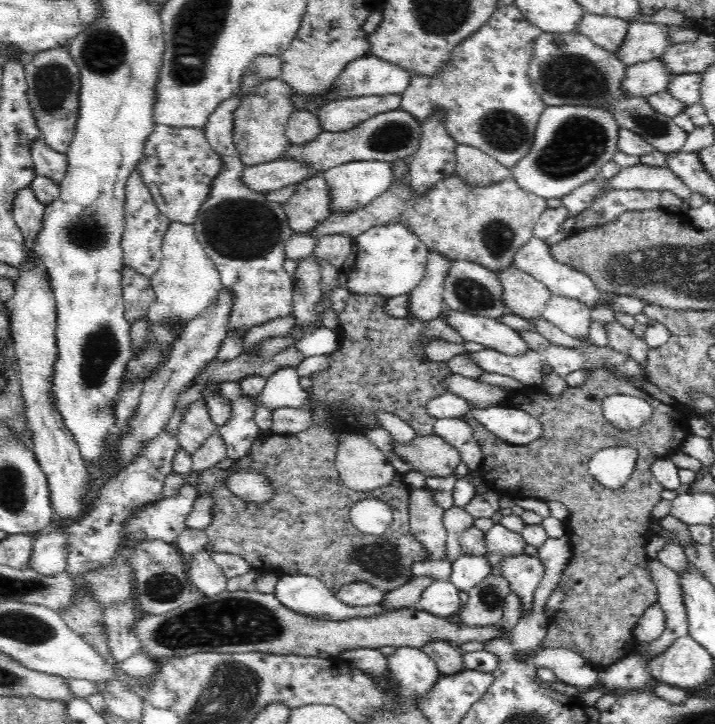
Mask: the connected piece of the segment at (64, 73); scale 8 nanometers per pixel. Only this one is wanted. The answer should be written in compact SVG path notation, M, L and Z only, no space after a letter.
M68 46L42 50L25 64L27 95L35 114L41 138L52 150L65 154L71 145L79 117L80 71L69 53Z

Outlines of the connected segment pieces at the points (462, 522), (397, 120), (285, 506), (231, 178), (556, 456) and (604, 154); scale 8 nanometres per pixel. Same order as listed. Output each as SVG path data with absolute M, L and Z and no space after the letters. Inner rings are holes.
M452 506L444 511L442 523L446 528L447 559L450 562L453 563L462 554L462 547L459 543L460 535L464 530L472 527L473 522L473 516L468 514L464 507Z
M400 107L390 112L380 113L361 122L354 128L343 130L342 132L322 131L312 142L294 146L288 146L285 156L296 159L300 163L310 165L316 174L321 174L333 166L338 166L347 162L380 160L394 162L398 159L406 158L414 154L420 148L423 135L421 122Z
M351 292L351 296L346 303L344 310L338 315L339 321L341 322L341 328L338 330L338 341L340 341L340 346L336 352L332 352L332 354L329 355L331 359L329 367L316 371L312 374L312 386L309 390L306 390L309 394L309 398L315 402L315 409L311 412L312 424L306 430L289 435L281 435L273 432L271 435L266 435L261 439L256 438L254 439L254 442L248 452L248 456L243 463L235 463L228 469L212 467L206 468L206 470L199 472L196 493L198 493L198 495L210 495L210 497L214 499L214 506L212 506L212 522L210 522L210 526L208 526L208 528L205 528L205 531L209 536L208 544L206 544L205 548L206 550L211 553L224 551L229 552L230 554L240 555L244 560L248 561L251 568L256 568L261 572L272 572L275 574L283 572L284 575L306 575L316 577L320 579L326 587L330 589L330 592L334 594L340 590L341 586L356 581L364 581L368 584L374 585L374 587L382 589L382 591L389 593L390 591L401 587L403 584L406 584L412 577L414 577L413 572L411 571L411 566L414 563L429 560L429 552L427 552L424 545L421 542L418 542L416 537L414 537L410 532L408 512L408 496L410 489L404 483L402 478L403 474L396 471L394 475L394 482L392 482L389 487L367 491L366 493L356 492L348 489L348 487L342 483L335 465L336 452L338 452L338 439L336 439L336 434L338 434L338 432L344 432L344 430L350 429L357 431L358 433L362 433L362 430L374 430L374 428L380 428L380 421L376 419L376 412L383 410L384 412L391 412L392 414L402 418L402 420L405 420L418 435L432 434L434 433L434 423L437 418L428 414L428 411L426 411L426 404L428 404L428 401L432 400L432 398L448 393L448 389L444 387L444 380L446 380L448 376L452 376L453 372L446 363L433 362L432 360L426 358L426 354L424 354L426 345L420 344L420 336L422 336L422 334L424 334L424 330L426 330L426 327L424 327L424 321L420 321L420 319L416 319L416 317L396 318L395 316L388 315L388 313L384 311L384 304L386 304L386 300L387 298L380 294L360 295L355 292ZM245 465L247 465L249 470L260 472L260 474L266 476L267 480L271 482L271 486L275 488L275 492L274 496L270 498L270 502L264 502L264 504L250 504L249 502L240 500L234 493L232 493L232 491L228 490L228 487L226 487L226 480L228 480L228 476L234 472L238 472L238 470L243 470ZM365 498L386 501L386 503L390 505L390 509L392 509L393 520L390 526L388 526L388 530L386 530L384 534L380 534L379 537L368 536L368 534L360 532L360 530L352 524L352 521L349 518L349 509L351 506L354 506L358 501L364 500Z
M258 54L244 70L240 92L222 101L203 126L212 150L223 160L222 170L212 179L210 194L200 207L194 222L197 240L221 275L221 284L233 294L228 326L230 331L246 336L247 330L263 322L290 316L293 307L293 281L284 271L285 248L293 236L286 210L278 202L268 201L265 194L256 193L242 181L245 164L241 161L233 141L234 111L239 102L264 79L281 76L281 56Z
M604 368L592 369L590 370L590 378L588 378L588 382L584 382L582 386L578 387L568 387L566 390L560 394L560 396L550 396L543 392L538 384L526 384L524 389L520 389L512 394L512 397L507 401L509 406L516 407L524 410L528 414L531 414L534 418L537 418L543 426L543 435L540 436L538 441L531 442L530 445L511 445L510 443L506 443L503 440L500 440L497 436L494 436L483 424L480 424L475 418L472 418L471 413L464 414L464 419L468 421L468 425L470 425L470 429L472 429L473 437L480 443L481 451L484 455L484 460L482 466L480 468L481 476L490 489L495 490L496 492L500 492L500 495L508 495L511 498L531 498L534 502L552 502L552 500L557 500L561 502L568 508L570 511L568 518L568 527L569 527L569 537L572 541L573 546L573 555L568 562L568 566L566 566L566 570L564 570L564 574L562 574L562 578L560 578L560 582L556 584L556 589L558 591L562 591L562 593L566 593L566 598L564 598L564 602L562 602L562 606L558 608L556 614L550 619L549 627L547 628L547 634L545 636L544 642L542 645L548 648L567 648L572 649L574 652L580 653L588 662L599 669L603 669L615 662L618 662L621 658L624 658L626 655L630 654L632 650L635 648L636 640L633 633L635 629L636 623L643 617L644 611L654 604L657 601L657 590L656 583L654 583L654 579L652 579L652 573L650 573L650 569L648 569L648 561L646 561L646 546L648 545L649 538L652 536L651 530L651 520L652 520L652 510L660 500L662 500L662 492L665 490L664 486L654 478L654 475L651 473L652 463L657 458L662 458L666 456L670 451L681 450L683 446L684 439L691 434L689 428L689 419L690 416L686 414L685 410L677 410L673 407L673 405L664 404L659 400L656 400L653 396L650 396L647 392L636 388L633 384L622 380L610 374L608 370ZM613 394L628 394L630 396L637 396L643 398L648 401L650 405L652 405L653 412L652 416L640 427L634 428L632 430L620 430L616 428L611 422L608 422L604 415L602 415L602 402L604 402L604 398ZM612 446L633 446L638 450L638 458L637 465L634 467L632 476L630 476L630 480L628 483L619 490L608 489L602 484L598 483L598 481L594 480L592 476L590 476L588 470L588 463L590 458L596 454L599 450L604 450L604 448L612 448Z
M546 106L536 126L535 139L530 152L512 168L512 177L528 193L542 198L562 198L575 189L575 184L583 185L601 172L606 162L613 160L619 151L619 124L607 110L596 106Z

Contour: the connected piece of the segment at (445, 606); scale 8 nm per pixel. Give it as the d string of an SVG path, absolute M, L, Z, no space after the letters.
M436 579L428 588L424 589L416 610L426 611L437 617L451 616L455 618L462 608L459 590L450 580Z

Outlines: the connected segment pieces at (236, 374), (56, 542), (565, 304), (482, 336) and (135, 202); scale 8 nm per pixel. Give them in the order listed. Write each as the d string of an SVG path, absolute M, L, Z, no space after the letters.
M295 346L284 350L281 354L269 358L250 357L242 354L232 360L222 361L212 359L207 367L201 370L199 375L191 382L191 385L181 394L177 400L175 410L186 408L195 400L202 399L202 390L212 382L240 381L245 376L260 373L262 377L271 377L272 373L280 367L296 367L306 357L302 357Z
M60 530L35 537L28 567L44 576L54 576L66 569L68 539Z
M551 295L542 316L568 334L569 336L586 339L589 337L591 308L584 302L566 296Z
M447 308L440 315L456 329L464 342L475 342L508 356L523 356L530 351L521 334L498 319Z
M134 169L126 185L124 207L125 232L122 238L124 266L128 266L150 279L161 268L162 244L171 221L159 212L148 186L142 183L140 171Z

